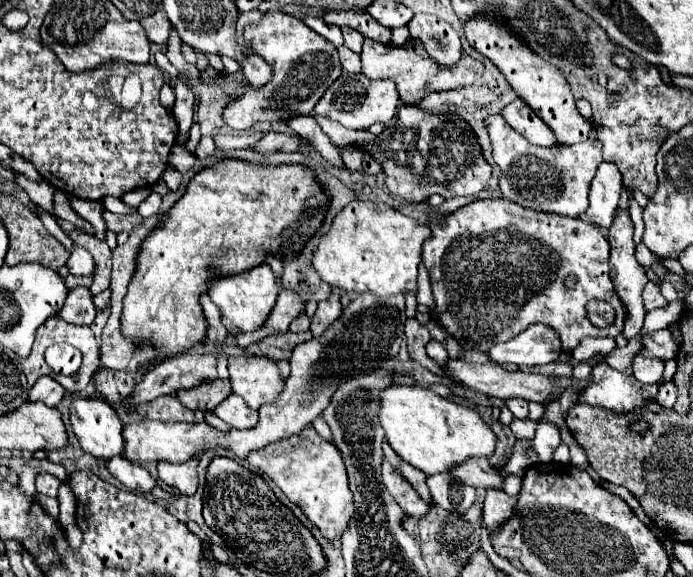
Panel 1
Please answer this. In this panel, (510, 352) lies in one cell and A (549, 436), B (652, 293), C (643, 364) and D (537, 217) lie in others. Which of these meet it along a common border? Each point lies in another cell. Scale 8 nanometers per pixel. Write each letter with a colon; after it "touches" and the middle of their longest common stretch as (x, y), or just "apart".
A: apart
B: apart
C: apart
D: touches (527, 328)

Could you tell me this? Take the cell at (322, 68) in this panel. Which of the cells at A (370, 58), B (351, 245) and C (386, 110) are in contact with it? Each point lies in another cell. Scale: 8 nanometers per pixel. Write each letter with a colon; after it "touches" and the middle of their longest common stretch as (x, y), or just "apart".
A: apart
B: apart
C: touches (324, 92)

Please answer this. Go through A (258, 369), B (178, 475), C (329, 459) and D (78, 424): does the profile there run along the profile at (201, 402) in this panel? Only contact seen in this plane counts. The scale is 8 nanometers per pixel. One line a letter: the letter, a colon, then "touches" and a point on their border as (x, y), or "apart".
A: touches (230, 385)
B: apart
C: apart
D: apart

